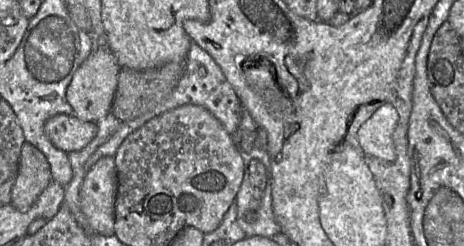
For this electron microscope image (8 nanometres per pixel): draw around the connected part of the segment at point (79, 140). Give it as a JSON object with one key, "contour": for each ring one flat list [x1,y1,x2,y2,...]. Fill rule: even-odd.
{"contour":[[56,114,47,119,44,131,56,148,69,153,86,147,98,128,95,122,81,121,74,115]]}

